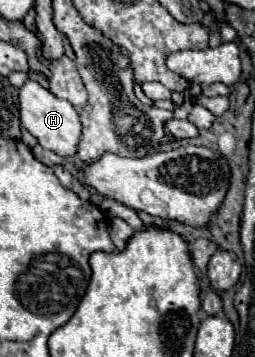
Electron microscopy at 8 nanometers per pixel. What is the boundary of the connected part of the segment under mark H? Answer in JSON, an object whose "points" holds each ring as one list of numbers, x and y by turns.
{"points":[[28,79,24,87,20,89,20,123,38,139,42,147,58,153,60,157,76,155,76,147,80,141,80,131,82,131,78,111,72,107,70,101,58,99,56,95,52,95,48,89,44,89,32,79]]}

